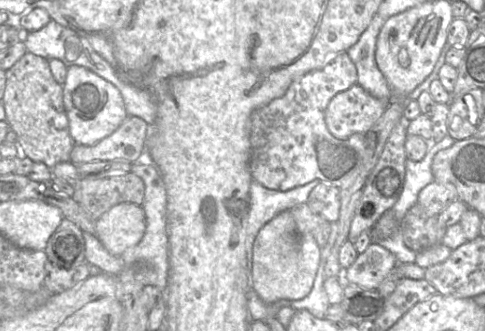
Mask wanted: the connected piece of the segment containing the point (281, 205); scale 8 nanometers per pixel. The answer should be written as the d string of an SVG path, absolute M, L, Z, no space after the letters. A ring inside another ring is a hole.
M313 180L288 191L277 191L252 181L248 235L253 235L253 246L257 234L266 223L281 212L290 211L296 205L307 203L310 192L318 184L324 183L320 180Z

